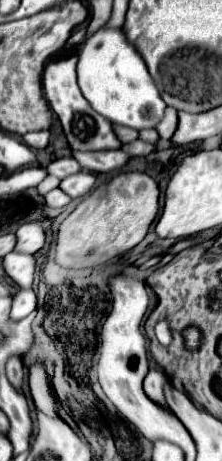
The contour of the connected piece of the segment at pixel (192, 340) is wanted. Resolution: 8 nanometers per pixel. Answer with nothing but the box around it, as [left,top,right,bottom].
[184,327,200,349]

